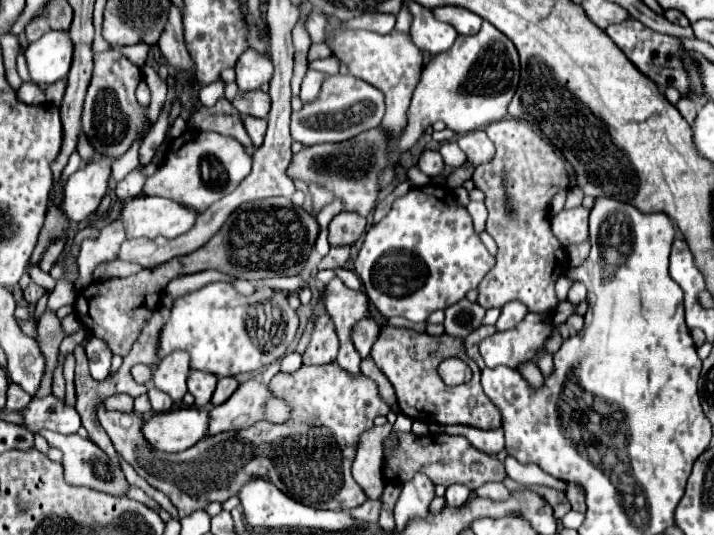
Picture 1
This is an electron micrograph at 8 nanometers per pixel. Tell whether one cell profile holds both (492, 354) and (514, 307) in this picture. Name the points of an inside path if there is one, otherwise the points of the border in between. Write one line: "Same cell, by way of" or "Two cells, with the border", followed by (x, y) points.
Two cells, with the border (496, 331), (504, 332), (507, 330), (512, 330), (515, 326), (519, 325), (519, 322), (523, 321), (523, 318), (526, 318), (526, 315), (530, 311)

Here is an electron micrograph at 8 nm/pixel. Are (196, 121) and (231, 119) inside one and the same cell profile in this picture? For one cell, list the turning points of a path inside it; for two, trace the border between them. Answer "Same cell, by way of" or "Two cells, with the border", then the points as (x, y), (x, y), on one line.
Same cell, by way of (214, 119)

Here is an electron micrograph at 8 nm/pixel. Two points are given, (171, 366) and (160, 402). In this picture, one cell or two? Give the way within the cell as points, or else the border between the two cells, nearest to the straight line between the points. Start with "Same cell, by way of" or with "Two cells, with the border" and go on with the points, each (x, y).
Two cells, with the border (152, 380), (153, 384), (155, 385), (155, 388), (171, 396), (176, 405)

